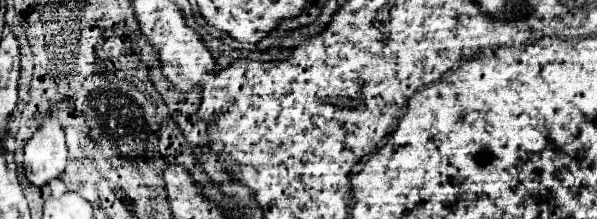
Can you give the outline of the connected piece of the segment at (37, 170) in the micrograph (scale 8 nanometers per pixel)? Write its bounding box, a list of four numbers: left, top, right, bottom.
[24,118,66,186]

